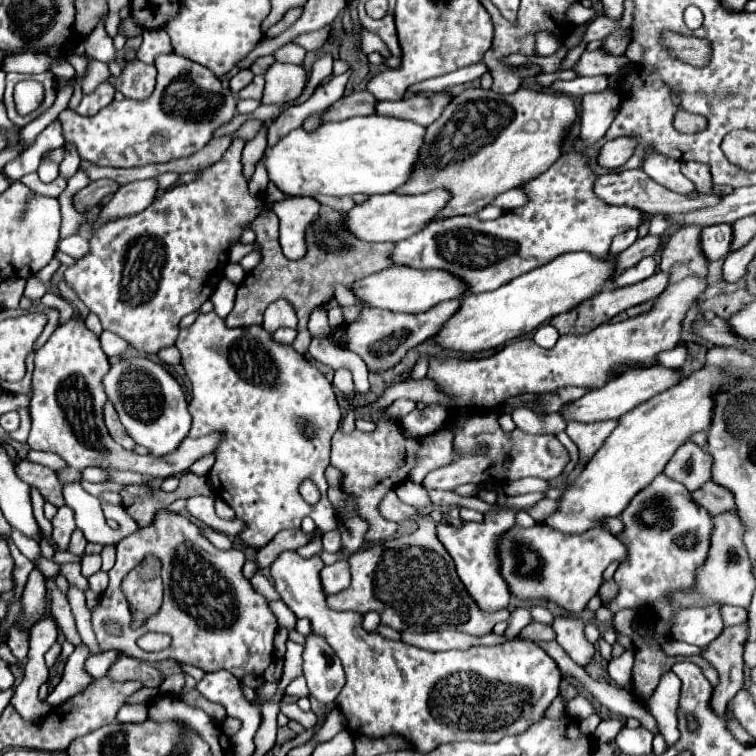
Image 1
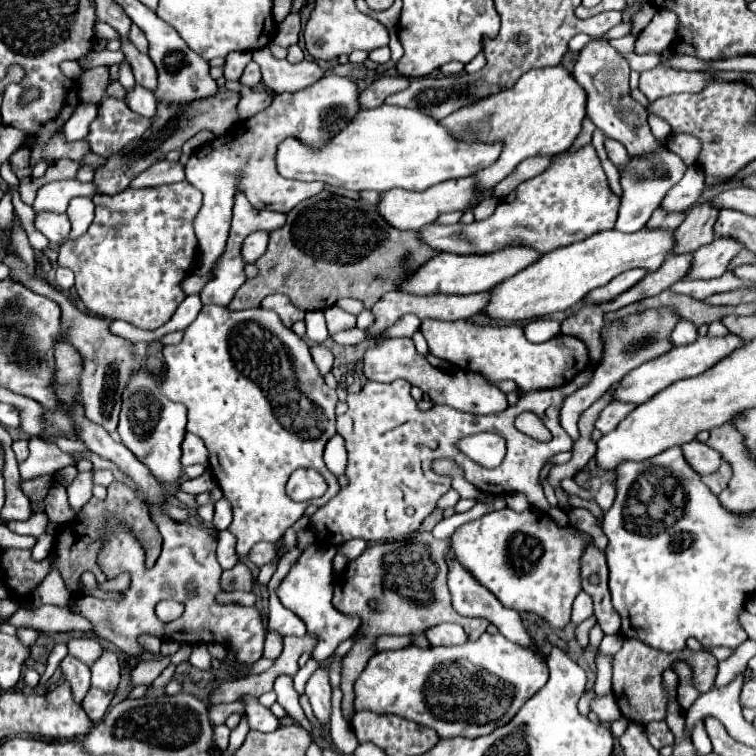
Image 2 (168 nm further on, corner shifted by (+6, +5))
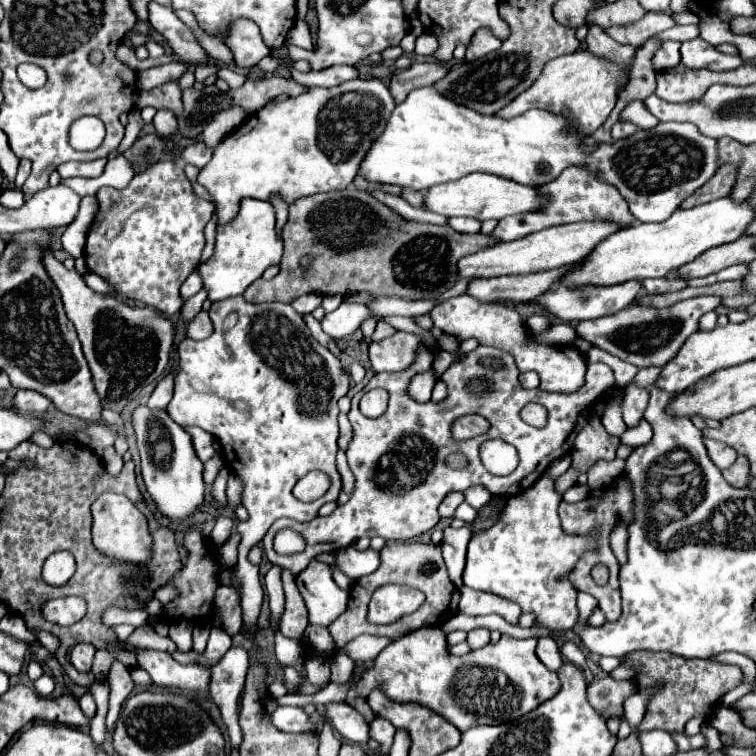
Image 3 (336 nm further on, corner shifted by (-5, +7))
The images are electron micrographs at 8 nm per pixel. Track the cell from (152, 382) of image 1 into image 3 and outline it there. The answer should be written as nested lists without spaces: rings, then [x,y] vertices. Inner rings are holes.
[[[146,405],[134,411],[134,433],[138,439],[138,451],[142,459],[142,479],[146,491],[156,503],[160,515],[170,521],[188,519],[202,503],[206,483],[202,483],[202,461],[192,449],[192,439],[184,427],[176,425],[166,411],[152,411]]]

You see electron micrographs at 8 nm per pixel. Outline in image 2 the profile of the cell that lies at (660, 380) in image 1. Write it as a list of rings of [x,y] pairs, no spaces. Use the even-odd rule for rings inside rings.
[[[727,335],[727,337],[697,337],[695,343],[691,345],[683,345],[683,347],[675,347],[671,351],[667,351],[661,357],[655,357],[643,365],[639,365],[637,369],[629,371],[629,375],[625,375],[619,385],[613,389],[613,401],[621,401],[621,403],[633,403],[633,405],[641,405],[645,401],[649,401],[655,393],[659,393],[661,389],[673,385],[675,381],[681,379],[689,379],[695,377],[699,373],[703,373],[705,369],[709,369],[713,363],[717,363],[719,359],[723,359],[727,355],[727,351],[737,349],[741,343],[741,339],[737,339],[735,335]]]

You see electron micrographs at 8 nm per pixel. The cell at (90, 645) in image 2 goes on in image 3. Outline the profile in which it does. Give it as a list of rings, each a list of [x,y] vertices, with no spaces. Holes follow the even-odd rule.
[[[96,651],[96,657],[94,657],[94,665],[92,665],[92,673],[96,679],[104,679],[110,671],[110,665],[114,661],[122,661],[126,667],[134,667],[136,661],[132,661],[132,657],[128,657],[126,651],[118,651],[118,653],[112,653],[112,651]]]

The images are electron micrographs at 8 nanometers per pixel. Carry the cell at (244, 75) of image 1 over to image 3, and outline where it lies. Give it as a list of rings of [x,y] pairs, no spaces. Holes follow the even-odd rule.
[[[244,17],[232,21],[232,25],[226,29],[224,43],[232,51],[238,67],[256,67],[260,59],[270,55],[270,49],[264,45],[258,25]]]

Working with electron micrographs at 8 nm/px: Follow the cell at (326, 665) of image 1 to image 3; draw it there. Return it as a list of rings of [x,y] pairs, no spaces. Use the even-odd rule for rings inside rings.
[[[348,703],[326,705],[326,719],[346,741],[362,743],[362,745],[370,741],[370,725]]]

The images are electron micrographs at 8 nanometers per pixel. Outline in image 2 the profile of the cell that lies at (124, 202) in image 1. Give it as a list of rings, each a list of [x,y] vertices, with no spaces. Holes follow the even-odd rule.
[[[161,161],[155,163],[153,167],[145,169],[141,175],[137,175],[129,187],[133,189],[143,189],[143,187],[157,187],[157,185],[167,185],[167,183],[177,183],[183,181],[185,173],[183,173],[183,165],[171,163],[171,161]]]

